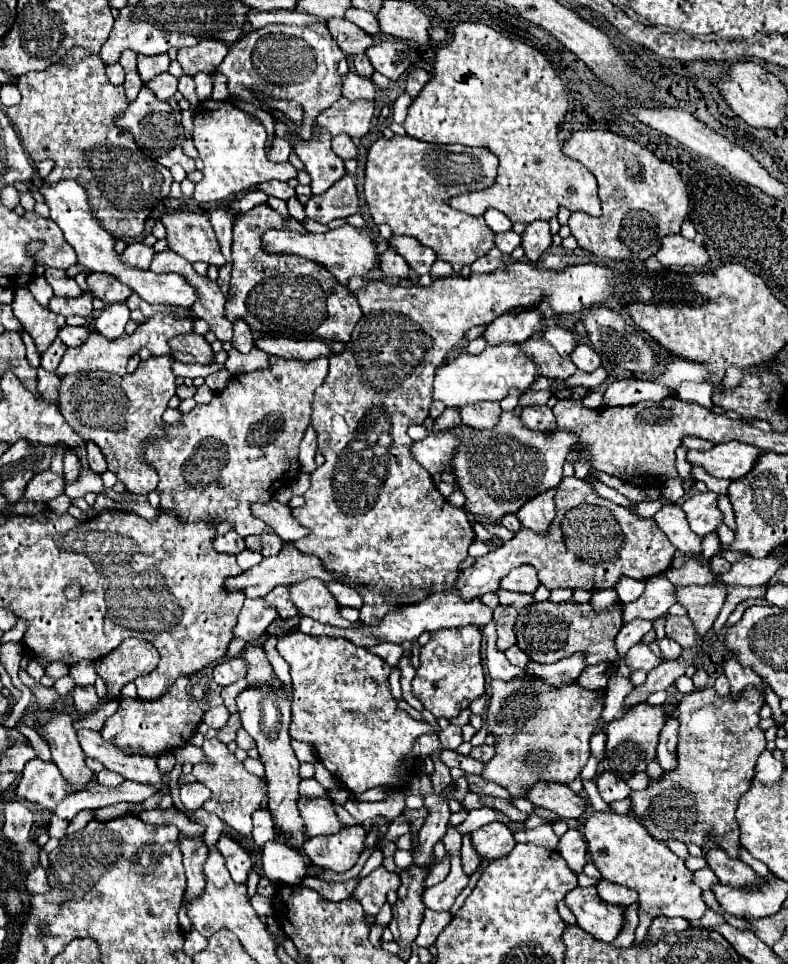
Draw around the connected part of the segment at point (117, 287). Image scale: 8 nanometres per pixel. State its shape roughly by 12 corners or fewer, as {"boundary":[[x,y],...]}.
{"boundary":[[91,273],[91,295],[105,305],[123,303],[133,293],[113,275]]}

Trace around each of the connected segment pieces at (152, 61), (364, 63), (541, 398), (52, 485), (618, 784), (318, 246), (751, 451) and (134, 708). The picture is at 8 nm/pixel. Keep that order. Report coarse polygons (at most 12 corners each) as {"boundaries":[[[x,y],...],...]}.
{"boundaries":[[[138,55],[143,83],[169,69],[169,57]],[[357,55],[353,67],[361,77],[373,75],[367,55]],[[527,391],[521,405],[545,405],[551,391]],[[37,473],[23,499],[51,501],[65,493],[63,473]],[[611,773],[597,779],[603,801],[613,803],[631,795],[625,781]],[[269,229],[263,251],[325,265],[343,285],[369,275],[379,255],[367,229]],[[741,441],[689,451],[687,461],[735,481],[751,471],[761,449]],[[177,679],[155,701],[123,697],[101,731],[151,757],[183,747],[203,717]]]}

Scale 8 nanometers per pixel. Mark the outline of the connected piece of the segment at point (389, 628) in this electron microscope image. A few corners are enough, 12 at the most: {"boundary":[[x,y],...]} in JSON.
{"boundary":[[457,591],[401,607],[377,627],[337,629],[301,617],[299,631],[343,637],[357,647],[415,641],[421,633],[493,619]]}

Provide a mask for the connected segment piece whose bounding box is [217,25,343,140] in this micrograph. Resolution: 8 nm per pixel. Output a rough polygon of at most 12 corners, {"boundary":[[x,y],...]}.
{"boundary":[[265,25],[217,67],[231,95],[297,101],[308,140],[341,97],[343,51],[325,25]]}

